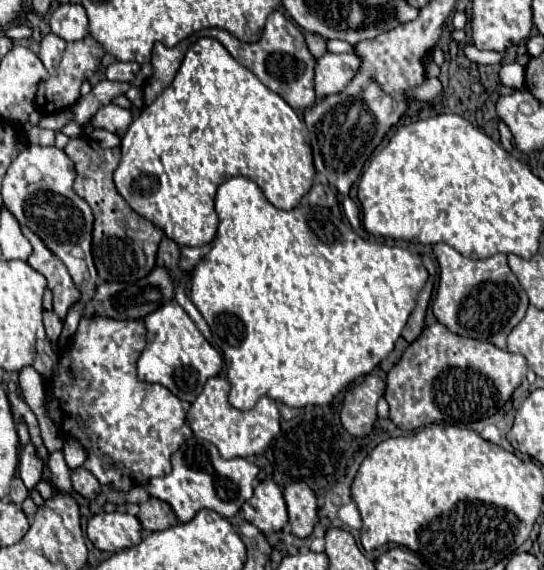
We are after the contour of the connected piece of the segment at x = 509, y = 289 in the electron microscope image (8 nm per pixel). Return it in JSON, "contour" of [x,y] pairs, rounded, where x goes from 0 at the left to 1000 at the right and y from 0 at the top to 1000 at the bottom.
{"contour":[[[813,425],[798,428],[798,446],[809,467],[805,512],[794,533],[805,565],[842,589],[875,593],[915,611],[930,611],[930,589],[971,544],[971,519],[934,470],[930,449],[912,446],[893,456],[868,456]]]}

